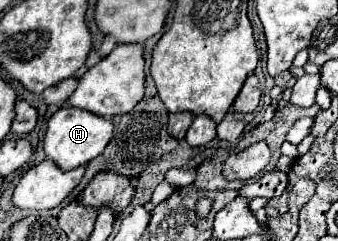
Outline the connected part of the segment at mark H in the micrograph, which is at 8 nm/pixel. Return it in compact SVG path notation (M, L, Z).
M63 106L49 120L43 148L45 148L47 158L55 160L61 170L71 170L77 166L85 166L87 162L97 158L105 150L105 146L109 144L111 136L113 136L113 122L111 120L95 116L95 114L81 110L81 108Z

